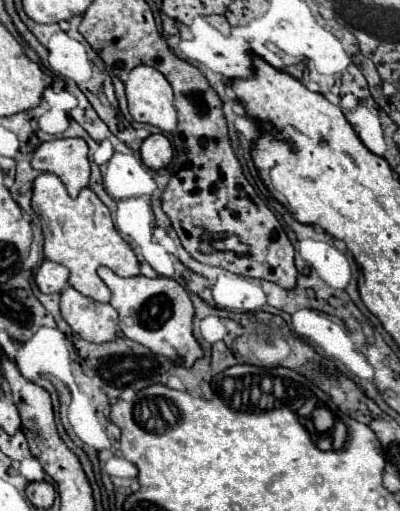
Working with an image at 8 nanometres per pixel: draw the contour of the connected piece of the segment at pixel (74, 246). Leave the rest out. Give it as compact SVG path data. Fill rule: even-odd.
M41 173L33 181L33 197L31 197L31 207L37 213L43 235L45 235L45 257L49 261L65 265L71 275L69 275L69 285L77 289L79 293L99 301L99 303L109 303L111 291L107 285L103 285L101 277L97 275L97 269L101 265L107 265L121 277L133 277L139 275L139 261L125 243L119 233L113 227L111 213L103 205L103 201L91 191L83 189L77 199L71 199L65 185L61 179L53 173Z

